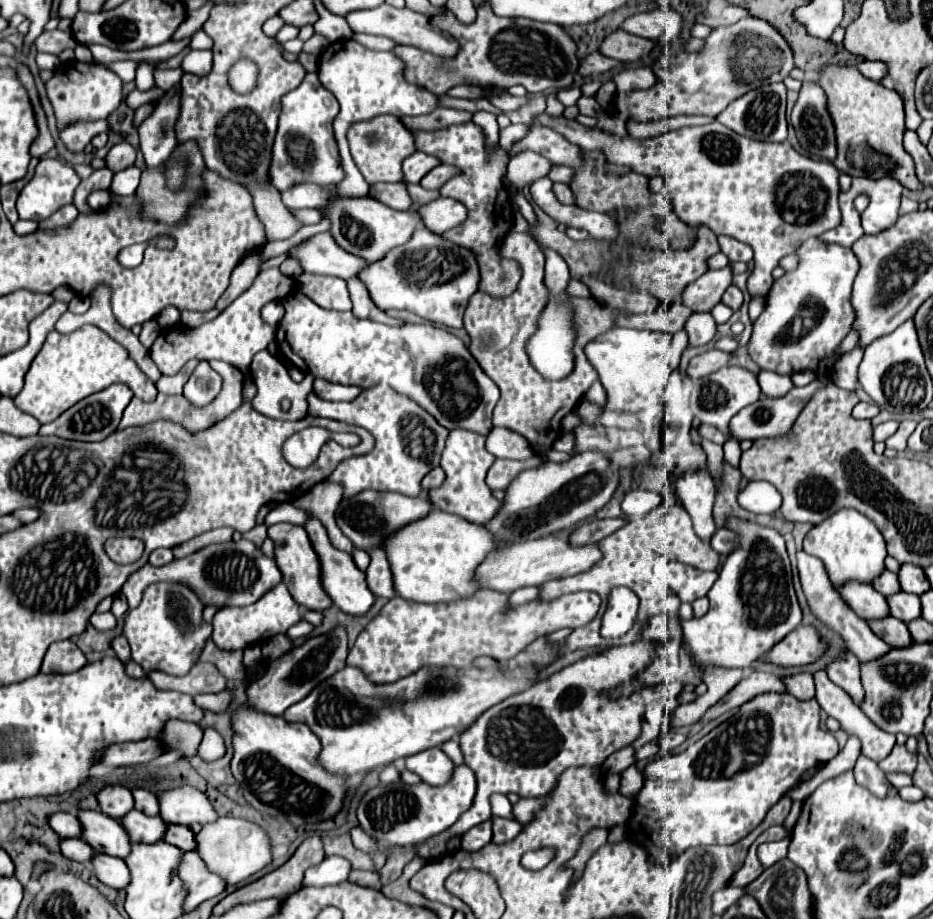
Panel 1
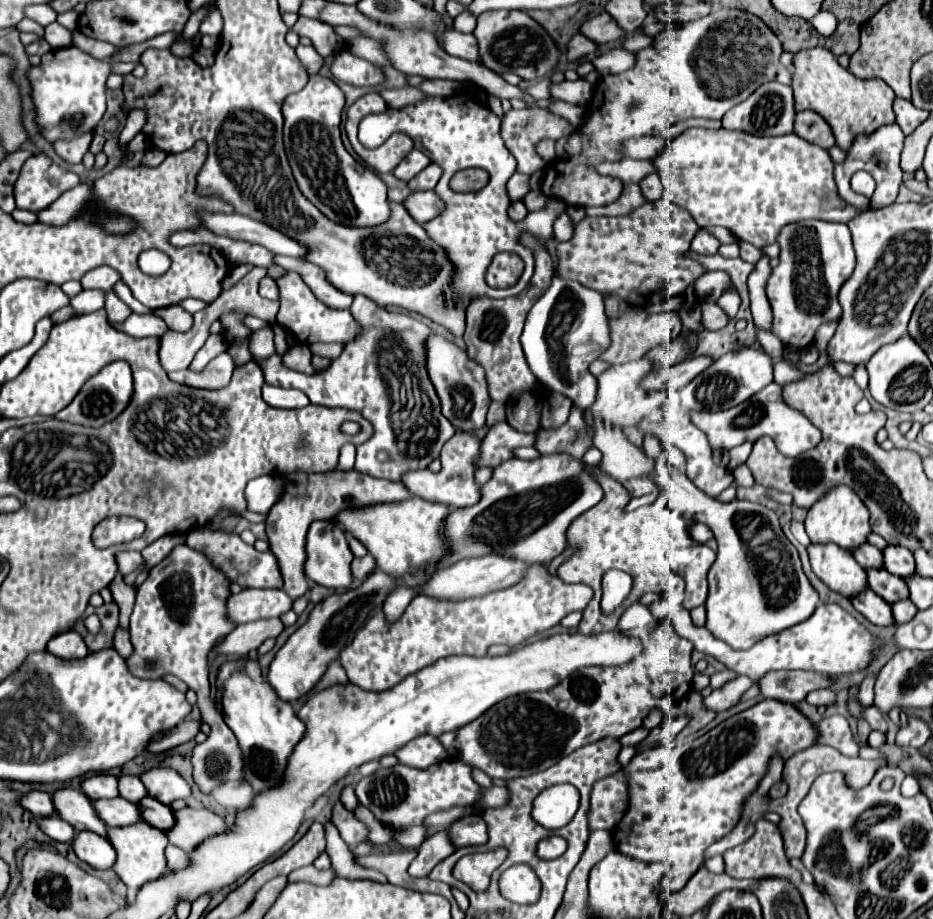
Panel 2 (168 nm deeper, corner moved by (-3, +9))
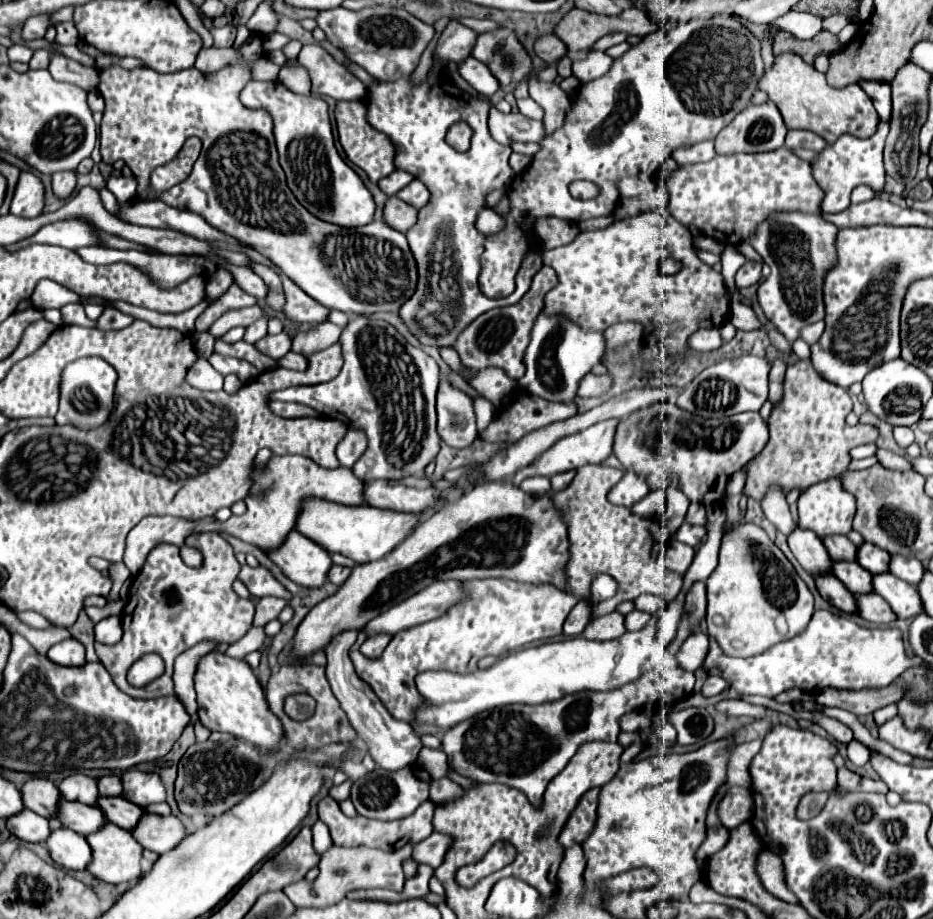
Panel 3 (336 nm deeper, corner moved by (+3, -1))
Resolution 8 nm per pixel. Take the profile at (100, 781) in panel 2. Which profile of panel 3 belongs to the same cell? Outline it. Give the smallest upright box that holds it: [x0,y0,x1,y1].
[57,773,99,805]

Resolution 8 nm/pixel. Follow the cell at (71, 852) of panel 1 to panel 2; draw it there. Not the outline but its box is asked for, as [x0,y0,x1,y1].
[39,815,75,843]

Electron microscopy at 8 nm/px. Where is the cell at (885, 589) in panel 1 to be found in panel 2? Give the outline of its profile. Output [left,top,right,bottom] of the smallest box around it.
[853,543,883,569]

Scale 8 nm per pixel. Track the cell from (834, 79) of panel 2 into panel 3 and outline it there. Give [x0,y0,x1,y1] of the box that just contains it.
[759,53,879,145]

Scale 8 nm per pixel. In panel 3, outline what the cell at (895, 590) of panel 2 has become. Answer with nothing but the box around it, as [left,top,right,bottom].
[833,561,871,593]

